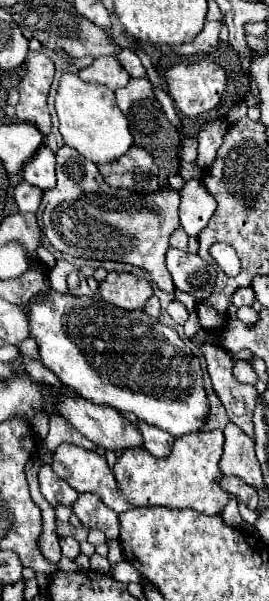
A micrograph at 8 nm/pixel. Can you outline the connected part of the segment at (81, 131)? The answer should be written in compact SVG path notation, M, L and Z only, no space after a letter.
M72 73L62 75L56 93L56 113L60 121L60 133L66 145L76 149L82 157L94 161L96 165L122 157L134 145L128 119L118 109L114 91L110 91L104 85L84 83L78 75Z

